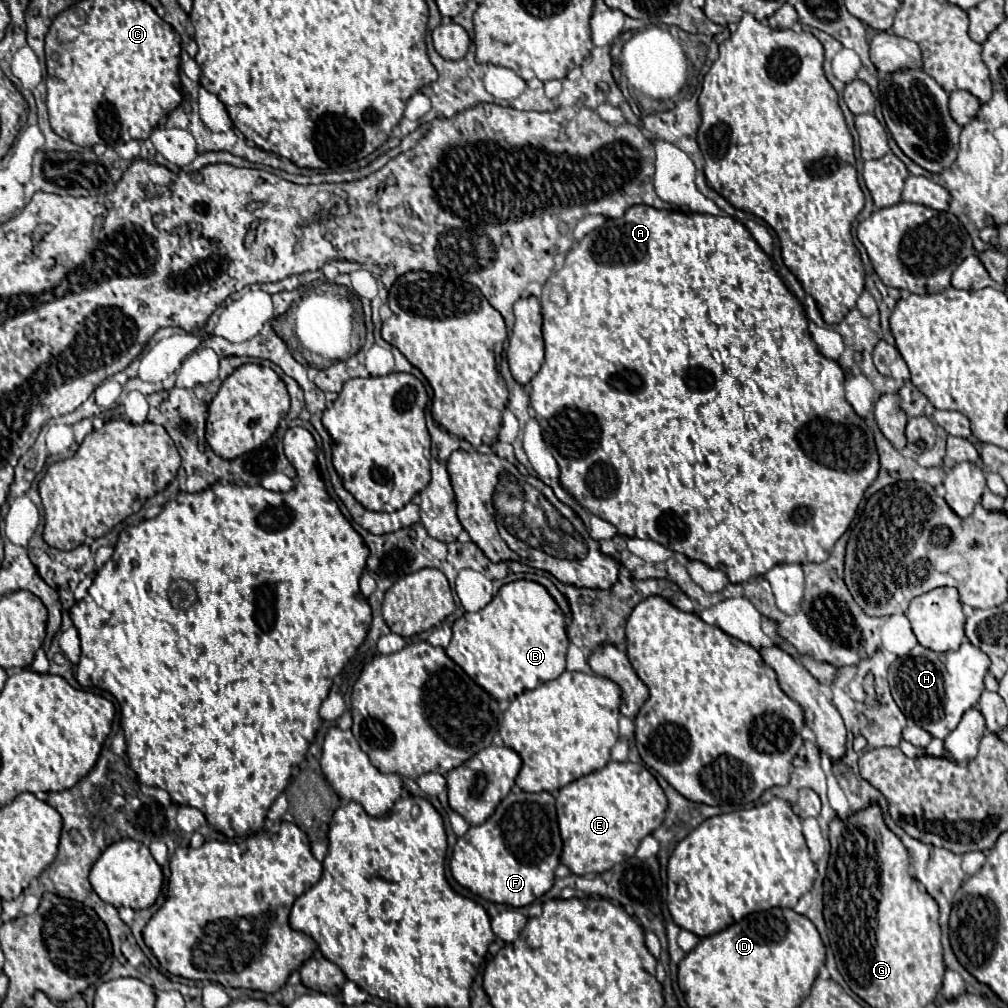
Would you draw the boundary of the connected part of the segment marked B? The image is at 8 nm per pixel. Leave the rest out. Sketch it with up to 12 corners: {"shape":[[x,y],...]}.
{"shape":[[501,586],[445,652],[495,700],[561,676],[565,616]]}

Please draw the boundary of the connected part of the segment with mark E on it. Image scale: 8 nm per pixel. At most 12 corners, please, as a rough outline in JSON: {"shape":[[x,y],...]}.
{"shape":[[609,762],[557,794],[561,864],[629,860],[661,826],[643,764]]}

